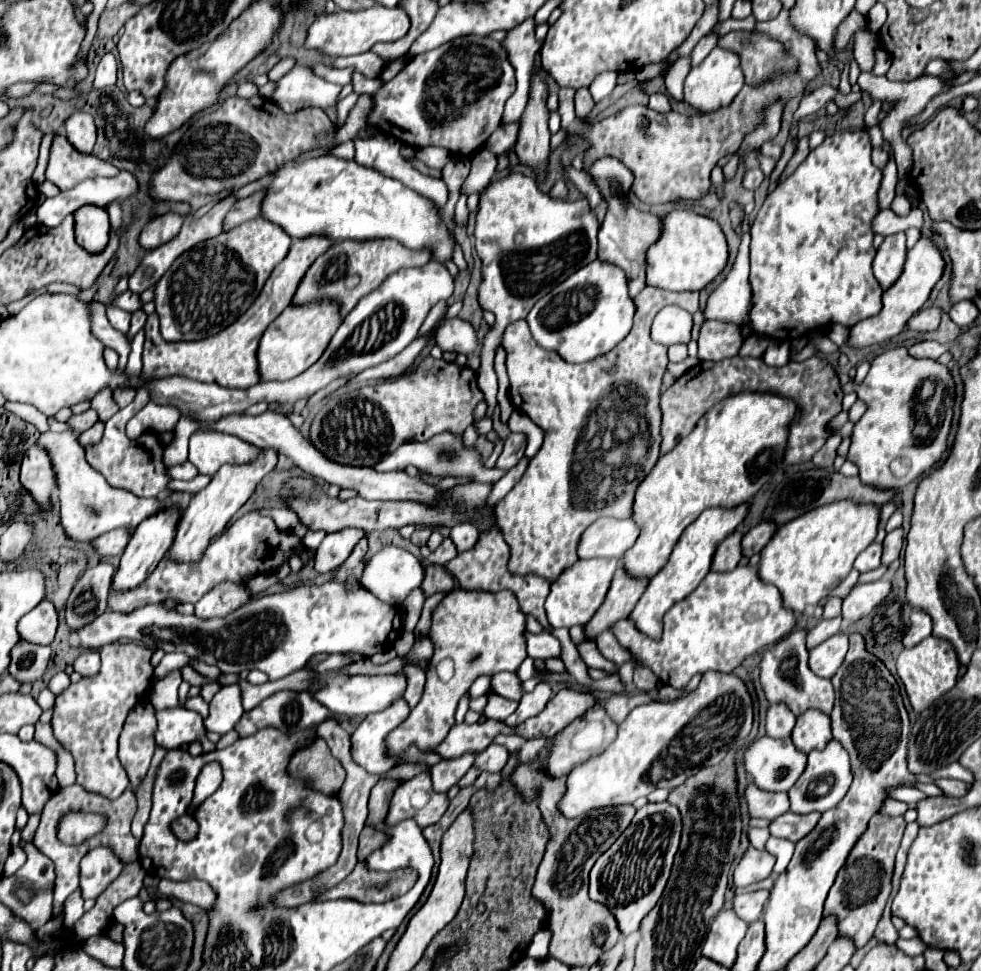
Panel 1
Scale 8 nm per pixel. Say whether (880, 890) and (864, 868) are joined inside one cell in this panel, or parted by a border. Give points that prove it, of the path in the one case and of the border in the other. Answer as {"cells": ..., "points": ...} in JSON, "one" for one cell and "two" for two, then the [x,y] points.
{"cells":"one","points":[[875,877]]}

